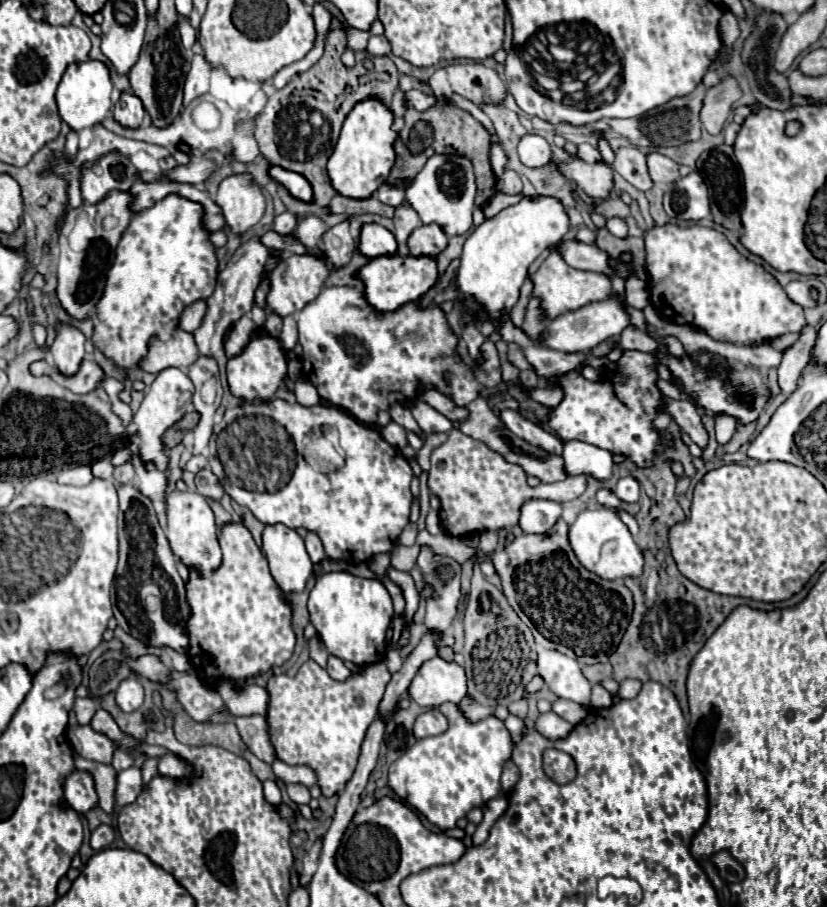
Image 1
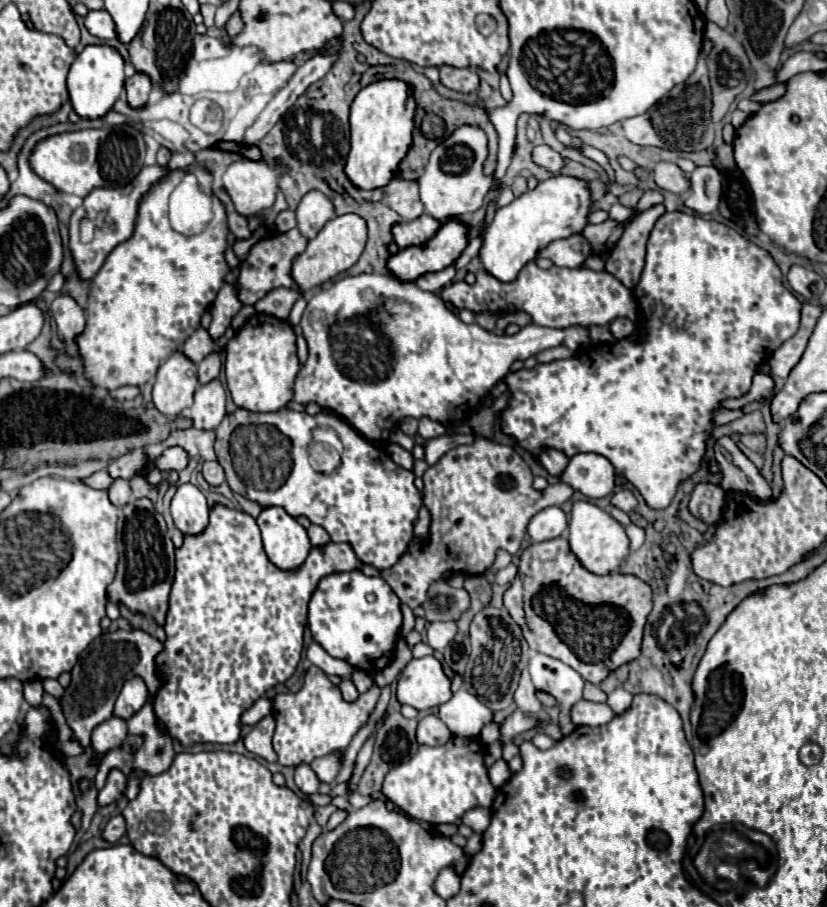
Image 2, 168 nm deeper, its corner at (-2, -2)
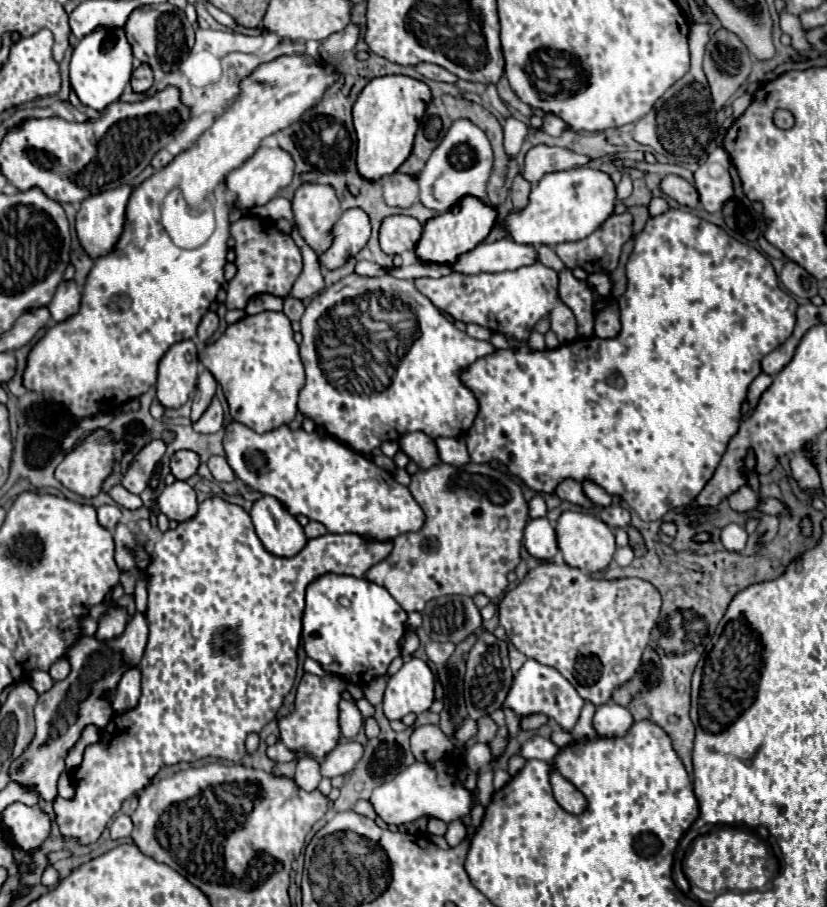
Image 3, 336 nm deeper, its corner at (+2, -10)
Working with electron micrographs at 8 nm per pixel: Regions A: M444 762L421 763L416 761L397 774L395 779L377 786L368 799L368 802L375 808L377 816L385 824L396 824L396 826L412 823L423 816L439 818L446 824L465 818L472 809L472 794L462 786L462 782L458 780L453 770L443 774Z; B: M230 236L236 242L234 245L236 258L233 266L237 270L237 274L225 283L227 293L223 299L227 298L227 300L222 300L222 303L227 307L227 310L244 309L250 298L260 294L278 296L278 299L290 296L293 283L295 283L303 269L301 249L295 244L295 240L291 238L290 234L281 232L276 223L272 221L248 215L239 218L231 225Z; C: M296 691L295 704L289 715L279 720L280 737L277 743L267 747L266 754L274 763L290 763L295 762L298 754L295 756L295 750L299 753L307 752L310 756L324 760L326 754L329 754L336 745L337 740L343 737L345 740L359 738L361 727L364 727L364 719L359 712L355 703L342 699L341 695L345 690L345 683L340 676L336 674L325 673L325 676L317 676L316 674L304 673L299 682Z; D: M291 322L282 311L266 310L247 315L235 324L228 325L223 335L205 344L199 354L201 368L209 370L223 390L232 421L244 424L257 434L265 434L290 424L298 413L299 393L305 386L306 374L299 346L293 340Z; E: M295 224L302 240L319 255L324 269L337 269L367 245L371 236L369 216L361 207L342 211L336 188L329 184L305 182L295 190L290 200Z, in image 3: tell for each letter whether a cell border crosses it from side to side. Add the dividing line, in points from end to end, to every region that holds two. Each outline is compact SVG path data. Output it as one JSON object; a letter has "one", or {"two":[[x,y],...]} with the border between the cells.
{"A":"one","B":"one","C":{"two":[[342,699],[338,703],[340,735]]},"D":"one","E":{"two":[[342,211],[331,229],[332,242],[330,246],[319,255]]}}

